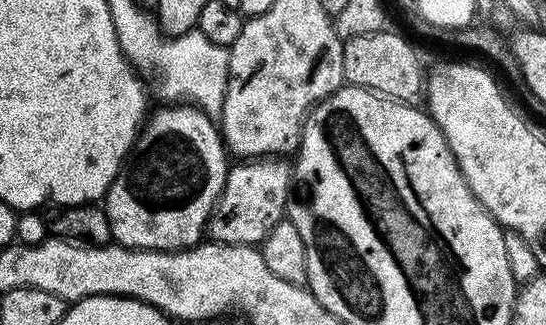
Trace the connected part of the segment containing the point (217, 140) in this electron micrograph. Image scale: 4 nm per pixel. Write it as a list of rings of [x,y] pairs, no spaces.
[[[166,104],[163,110],[158,110],[147,117],[143,127],[138,132],[138,139],[134,142],[129,154],[126,156],[122,167],[118,169],[118,174],[112,180],[110,191],[104,199],[104,209],[108,216],[111,239],[119,246],[130,246],[133,250],[189,250],[190,247],[198,245],[203,241],[206,234],[206,224],[210,221],[210,214],[214,210],[218,198],[222,194],[222,189],[226,183],[226,172],[228,169],[228,151],[226,144],[222,140],[219,127],[215,119],[209,118],[202,110],[193,104]]]

